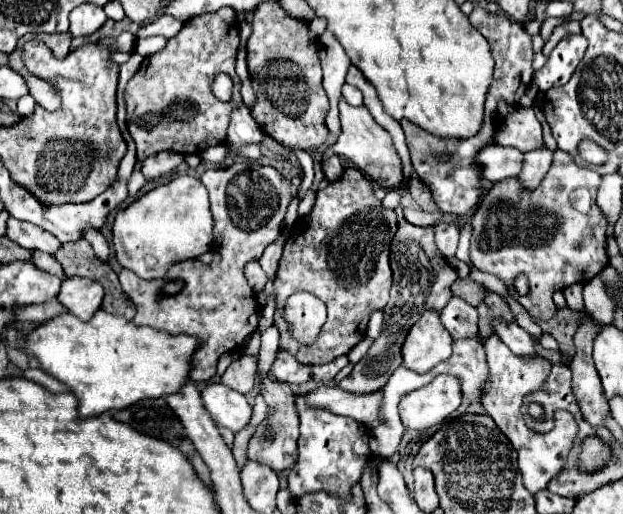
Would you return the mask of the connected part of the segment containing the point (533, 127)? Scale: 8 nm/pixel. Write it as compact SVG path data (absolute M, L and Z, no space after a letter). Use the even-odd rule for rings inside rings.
M516 107L512 109L502 125L494 133L494 143L496 145L506 145L506 147L516 147L520 151L530 151L536 145L542 143L542 127L536 119L534 109L524 109Z

